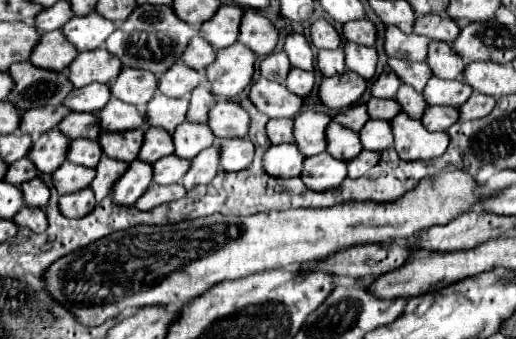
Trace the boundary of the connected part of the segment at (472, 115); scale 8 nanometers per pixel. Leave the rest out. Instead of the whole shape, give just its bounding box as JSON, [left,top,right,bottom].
[458,94,496,122]

